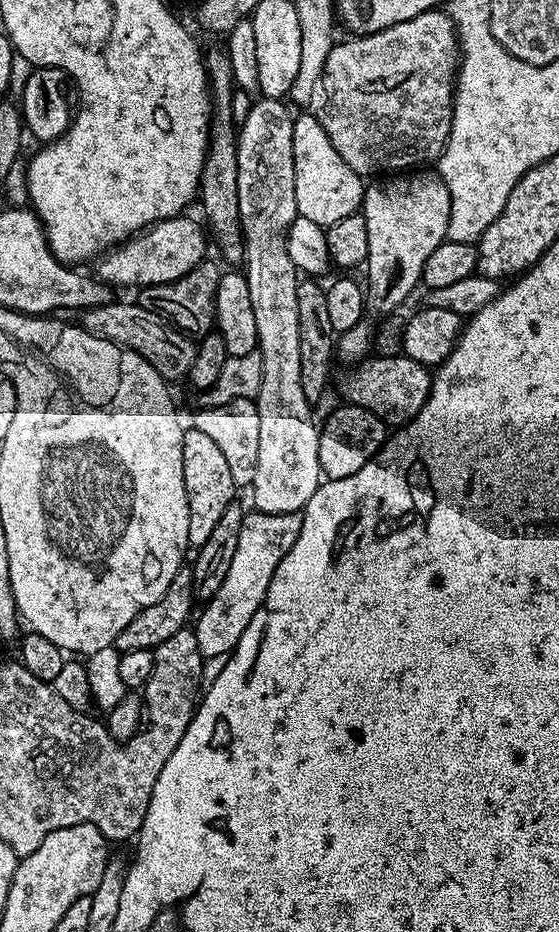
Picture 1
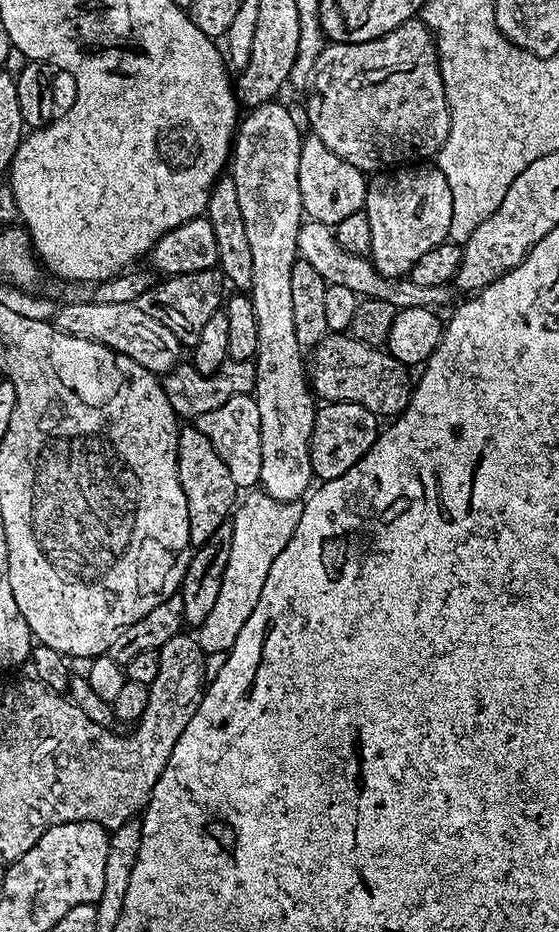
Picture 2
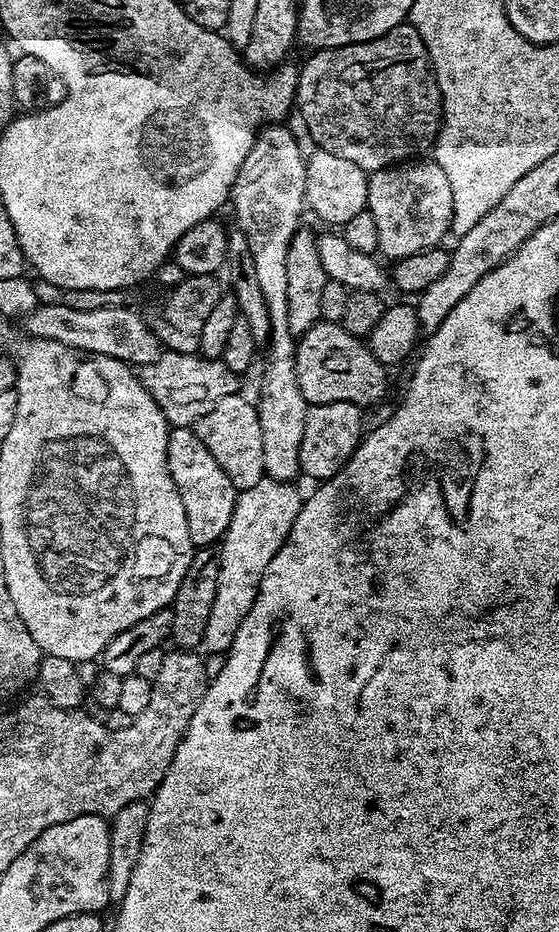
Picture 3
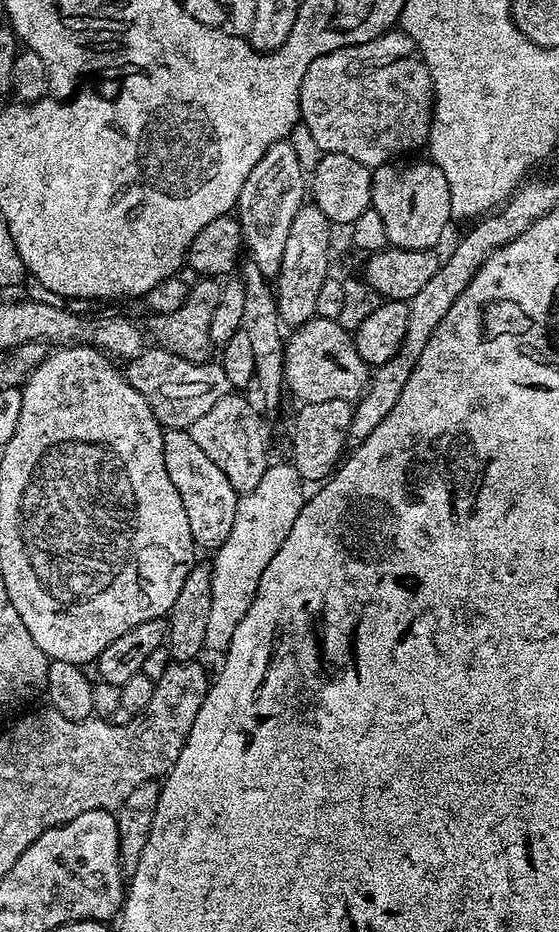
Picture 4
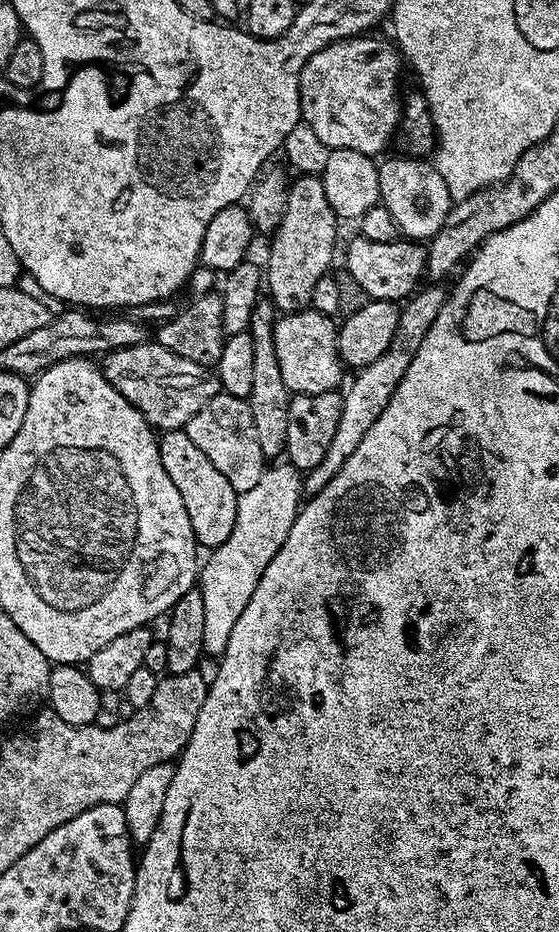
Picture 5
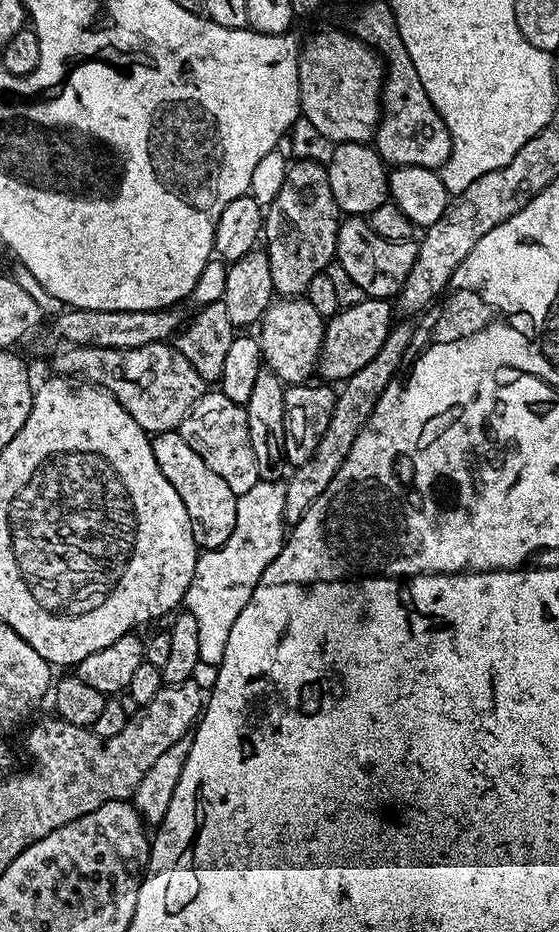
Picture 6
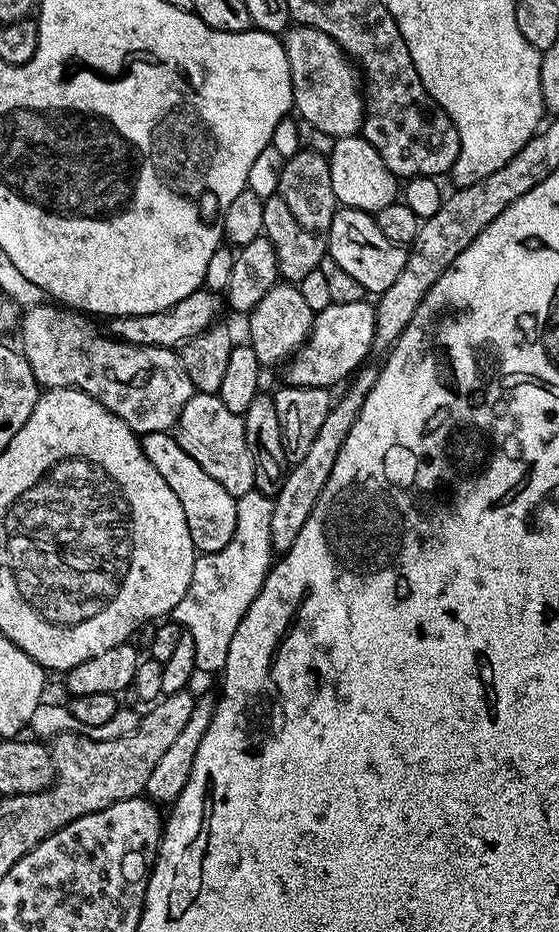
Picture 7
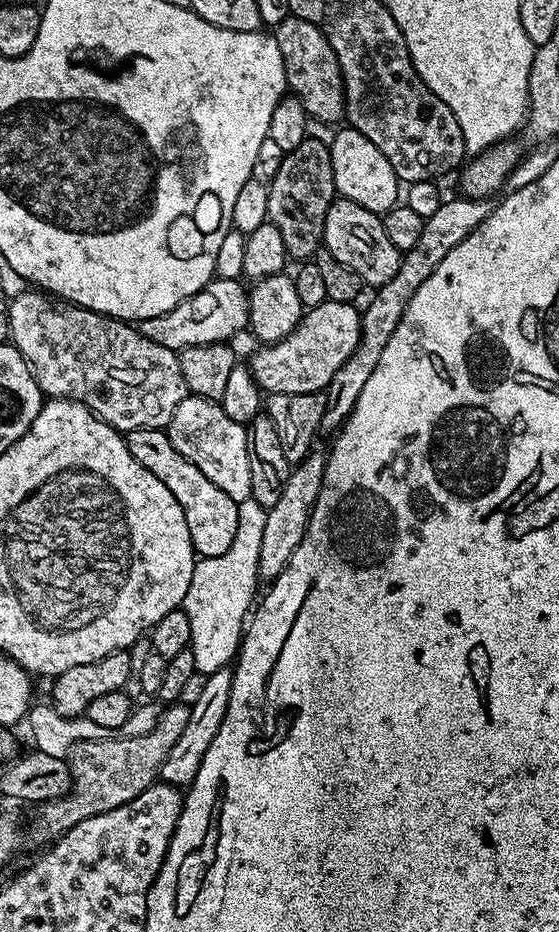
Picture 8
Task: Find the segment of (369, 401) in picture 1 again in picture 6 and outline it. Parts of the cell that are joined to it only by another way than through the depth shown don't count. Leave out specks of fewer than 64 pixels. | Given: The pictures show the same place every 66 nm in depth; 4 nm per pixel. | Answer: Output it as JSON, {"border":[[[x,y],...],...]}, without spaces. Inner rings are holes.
{"border":[[[307,298],[273,299],[256,330],[261,361],[285,384],[305,383],[319,363],[325,323],[325,317],[310,306]]]}

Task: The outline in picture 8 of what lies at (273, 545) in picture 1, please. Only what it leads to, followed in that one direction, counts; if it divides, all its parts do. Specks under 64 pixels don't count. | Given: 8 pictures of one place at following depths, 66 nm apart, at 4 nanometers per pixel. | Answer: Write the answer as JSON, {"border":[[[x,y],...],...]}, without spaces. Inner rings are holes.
{"border":[[[251,499],[242,501],[238,504],[238,530],[234,534],[234,542],[230,542],[230,550],[226,550],[226,554],[206,556],[196,561],[182,605],[182,611],[190,618],[190,647],[196,672],[182,686],[179,701],[183,704],[191,706],[198,702],[208,681],[206,674],[229,667],[240,651],[246,621],[257,599],[258,550],[262,546],[262,529],[265,526],[266,509]]]}

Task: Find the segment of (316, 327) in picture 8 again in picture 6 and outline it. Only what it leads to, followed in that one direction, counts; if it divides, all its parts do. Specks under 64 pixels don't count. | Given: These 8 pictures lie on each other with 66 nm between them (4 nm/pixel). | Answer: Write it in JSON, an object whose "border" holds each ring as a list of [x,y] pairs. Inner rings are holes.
{"border":[[[366,298],[358,302],[358,306],[341,308],[324,326],[318,363],[319,375],[324,375],[325,377],[321,377],[328,382],[343,382],[358,374],[358,370],[362,370],[362,366],[366,366],[366,362],[370,362],[374,354],[378,354],[382,342],[386,342],[386,334],[394,325],[392,312],[394,316],[393,305],[384,298]]]}

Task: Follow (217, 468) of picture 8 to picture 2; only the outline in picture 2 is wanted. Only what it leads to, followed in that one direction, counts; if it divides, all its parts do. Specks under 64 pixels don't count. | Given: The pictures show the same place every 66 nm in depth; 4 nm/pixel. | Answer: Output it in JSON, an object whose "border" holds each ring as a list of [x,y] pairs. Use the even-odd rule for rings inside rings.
{"border":[[[255,395],[226,398],[222,406],[195,417],[194,427],[210,438],[210,446],[214,446],[214,450],[218,450],[218,458],[226,462],[226,470],[230,470],[230,478],[234,478],[237,489],[252,490],[259,485],[262,474],[262,434]]]}

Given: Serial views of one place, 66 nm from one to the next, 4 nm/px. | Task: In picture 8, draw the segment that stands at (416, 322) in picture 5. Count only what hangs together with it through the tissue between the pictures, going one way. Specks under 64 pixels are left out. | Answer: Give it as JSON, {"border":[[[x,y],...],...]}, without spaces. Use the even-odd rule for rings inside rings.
{"border":[[[313,450],[308,457],[301,460],[289,471],[286,486],[282,486],[282,495],[278,502],[266,510],[266,526],[262,529],[262,546],[258,550],[258,577],[261,581],[271,582],[286,570],[290,558],[294,558],[294,550],[302,542],[316,505],[318,494],[322,490],[324,481],[325,453]]]}

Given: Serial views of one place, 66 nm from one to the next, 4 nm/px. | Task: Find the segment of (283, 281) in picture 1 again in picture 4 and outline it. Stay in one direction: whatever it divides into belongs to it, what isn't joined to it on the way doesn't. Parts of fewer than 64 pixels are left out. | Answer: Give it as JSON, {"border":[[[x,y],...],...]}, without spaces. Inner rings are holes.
{"border":[[[280,140],[262,158],[258,158],[258,166],[250,170],[250,178],[242,186],[240,196],[236,200],[240,229],[244,235],[244,248],[254,262],[258,262],[258,270],[269,278],[280,273],[282,250],[286,248],[286,234],[290,234],[290,225],[294,222],[294,214],[298,214],[306,200],[306,172],[298,164],[297,155],[288,140]]]}

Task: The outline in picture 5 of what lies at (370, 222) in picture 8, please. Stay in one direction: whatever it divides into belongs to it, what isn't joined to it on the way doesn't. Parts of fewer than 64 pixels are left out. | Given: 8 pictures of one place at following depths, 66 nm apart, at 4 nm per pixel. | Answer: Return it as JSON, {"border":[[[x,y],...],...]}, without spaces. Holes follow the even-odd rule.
{"border":[[[353,236],[344,252],[343,267],[354,274],[358,286],[362,286],[371,299],[404,302],[421,287],[426,276],[424,267],[428,257],[427,247],[423,243],[407,238],[394,242],[370,242],[370,238],[365,236]]]}

